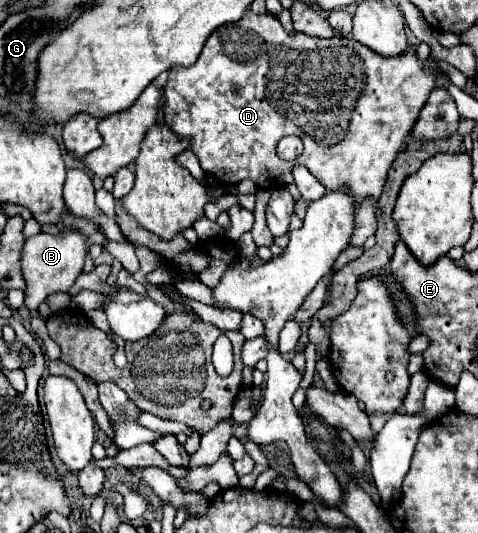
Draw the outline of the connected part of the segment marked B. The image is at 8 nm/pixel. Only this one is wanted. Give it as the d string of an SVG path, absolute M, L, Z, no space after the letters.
M63 231L61 235L39 233L29 237L21 251L21 271L25 279L25 305L37 309L51 293L67 293L83 269L87 255L87 237L75 231Z

